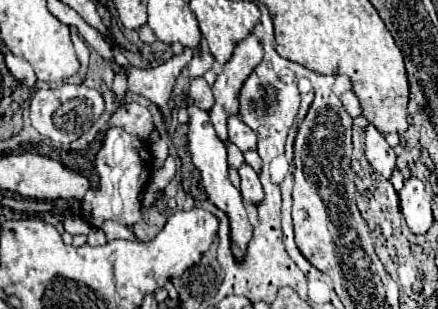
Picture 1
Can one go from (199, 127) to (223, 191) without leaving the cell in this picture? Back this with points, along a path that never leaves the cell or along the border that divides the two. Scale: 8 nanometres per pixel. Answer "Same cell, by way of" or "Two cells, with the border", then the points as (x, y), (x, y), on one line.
Same cell, by way of (216, 158)

